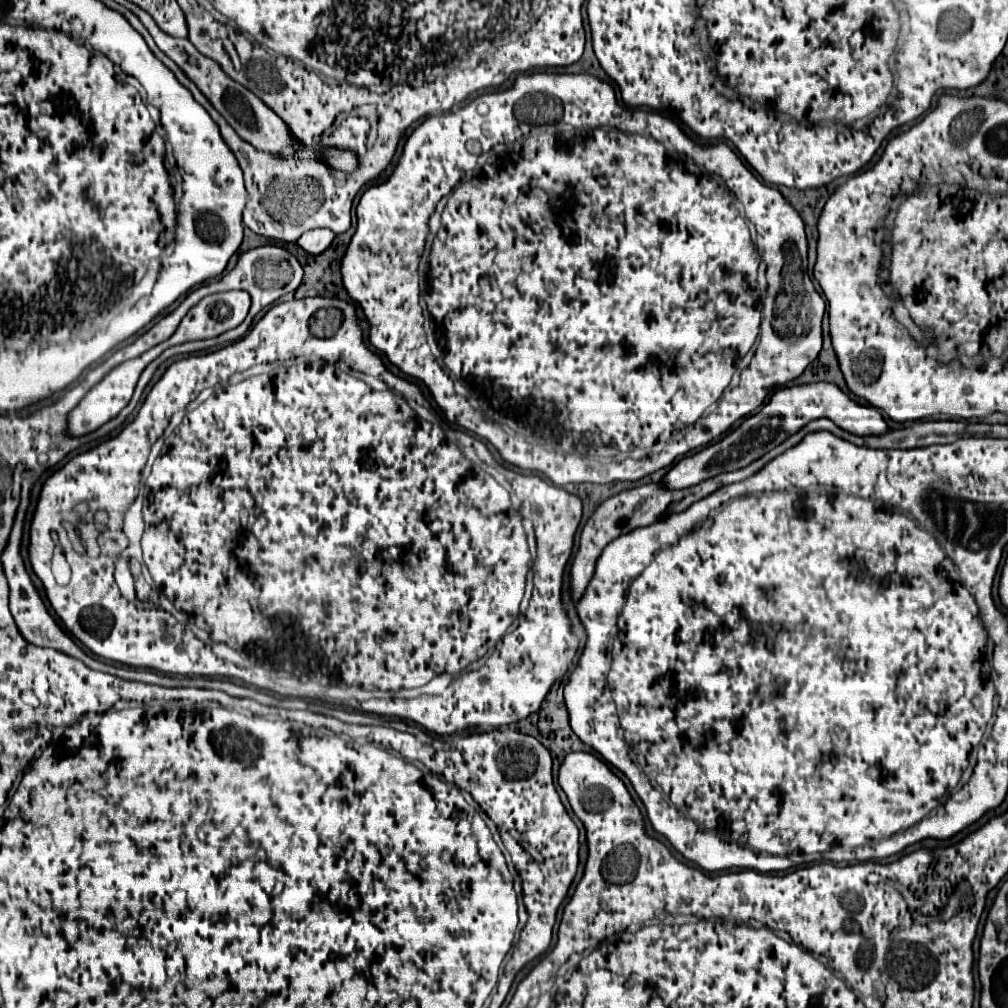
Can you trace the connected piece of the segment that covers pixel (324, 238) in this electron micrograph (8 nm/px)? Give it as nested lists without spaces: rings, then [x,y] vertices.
[[[313,229],[309,233],[303,233],[299,237],[297,245],[301,245],[311,255],[319,255],[325,249],[329,249],[329,245],[333,243],[333,239],[335,239],[333,231],[329,231],[329,229]]]

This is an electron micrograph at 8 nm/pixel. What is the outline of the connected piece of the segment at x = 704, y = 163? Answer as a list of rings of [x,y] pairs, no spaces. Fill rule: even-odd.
[[[553,73],[519,75],[511,89],[481,95],[457,111],[449,111],[425,119],[409,135],[393,175],[385,183],[365,191],[365,195],[361,197],[357,205],[355,233],[357,235],[351,239],[347,253],[341,261],[341,273],[343,273],[345,289],[349,291],[351,299],[363,307],[365,317],[371,325],[369,329],[371,345],[383,351],[389,357],[389,361],[397,365],[405,375],[425,383],[435,403],[439,405],[441,411],[445,411],[445,417],[451,423],[471,429],[479,437],[491,441],[495,449],[499,449],[505,461],[521,469],[545,473],[555,485],[637,481],[657,469],[669,467],[677,457],[683,457],[685,453],[693,451],[699,445],[711,443],[715,437],[727,433],[735,421],[757,411],[767,399],[767,393],[799,377],[807,369],[807,365],[817,359],[823,343],[821,321],[825,313],[825,301],[815,291],[807,273],[807,235],[799,213],[785,201],[785,197],[777,189],[761,183],[725,143],[701,145],[697,141],[691,141],[675,121],[659,113],[621,107],[615,99],[613,87],[593,75],[553,75]],[[473,141],[481,147],[479,153],[473,151]],[[449,193],[451,197],[443,213],[443,225],[435,237],[433,251],[429,255],[431,273],[429,273],[429,291],[425,301],[435,321],[435,337],[445,365],[455,375],[455,379],[463,383],[479,383],[467,387],[473,393],[477,393],[481,401],[487,403],[485,409],[473,409],[473,405],[469,405],[469,399],[455,391],[453,379],[437,363],[437,357],[431,353],[431,347],[427,345],[425,318],[419,304],[421,294],[419,263],[429,235],[429,219],[435,213],[435,205],[439,203],[439,199],[443,199]],[[735,199],[739,199],[739,203],[743,205],[745,217],[739,215],[735,207]],[[745,219],[749,219],[755,225],[757,243],[753,243]],[[759,261],[767,265],[767,297],[763,309],[757,291]],[[757,333],[759,333],[759,341],[753,359],[741,371],[739,385],[727,389],[737,369],[737,361],[753,347]]]

